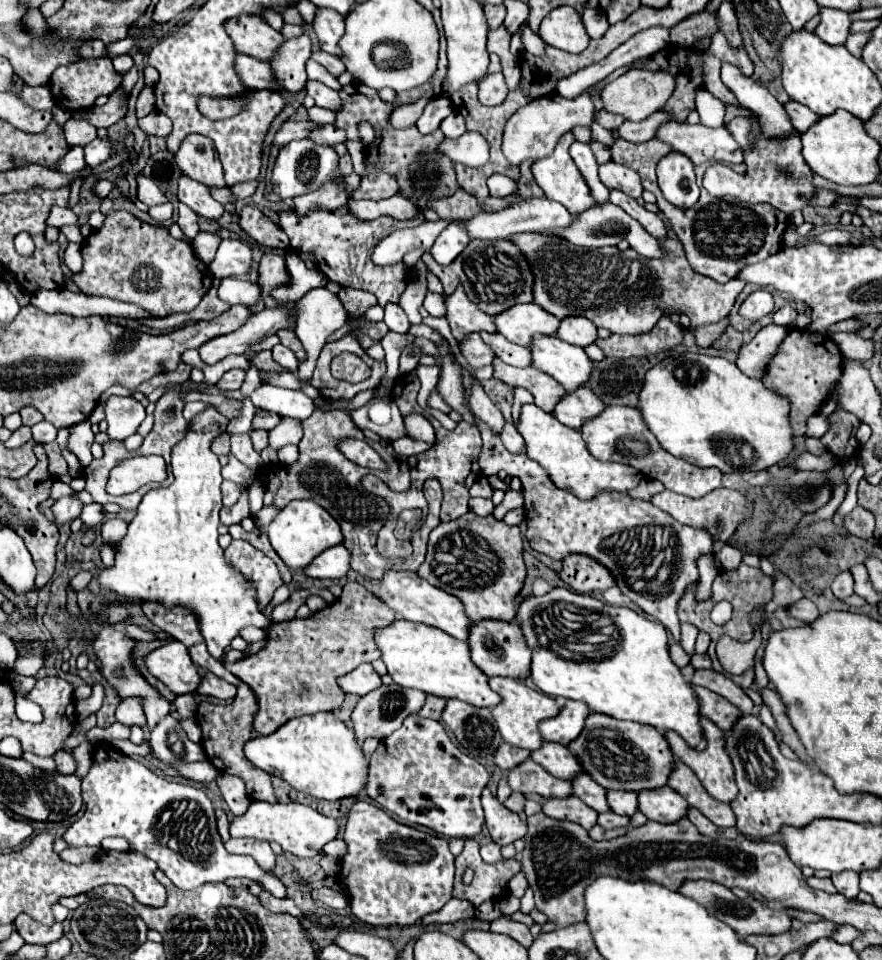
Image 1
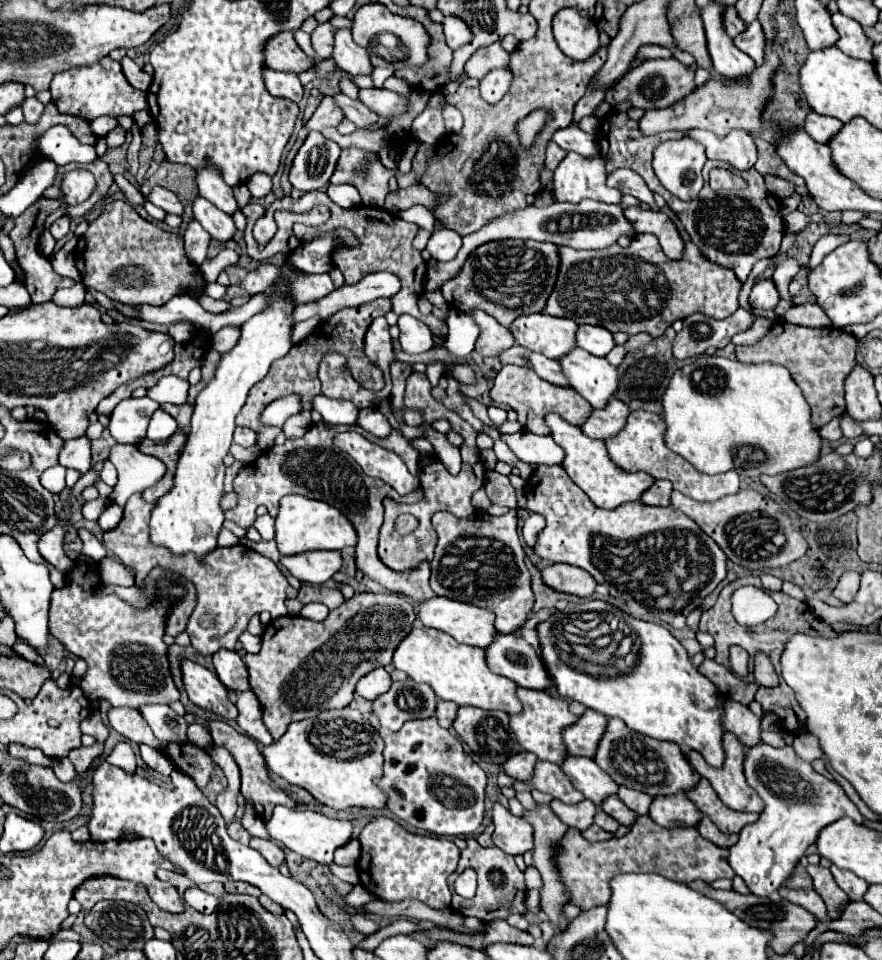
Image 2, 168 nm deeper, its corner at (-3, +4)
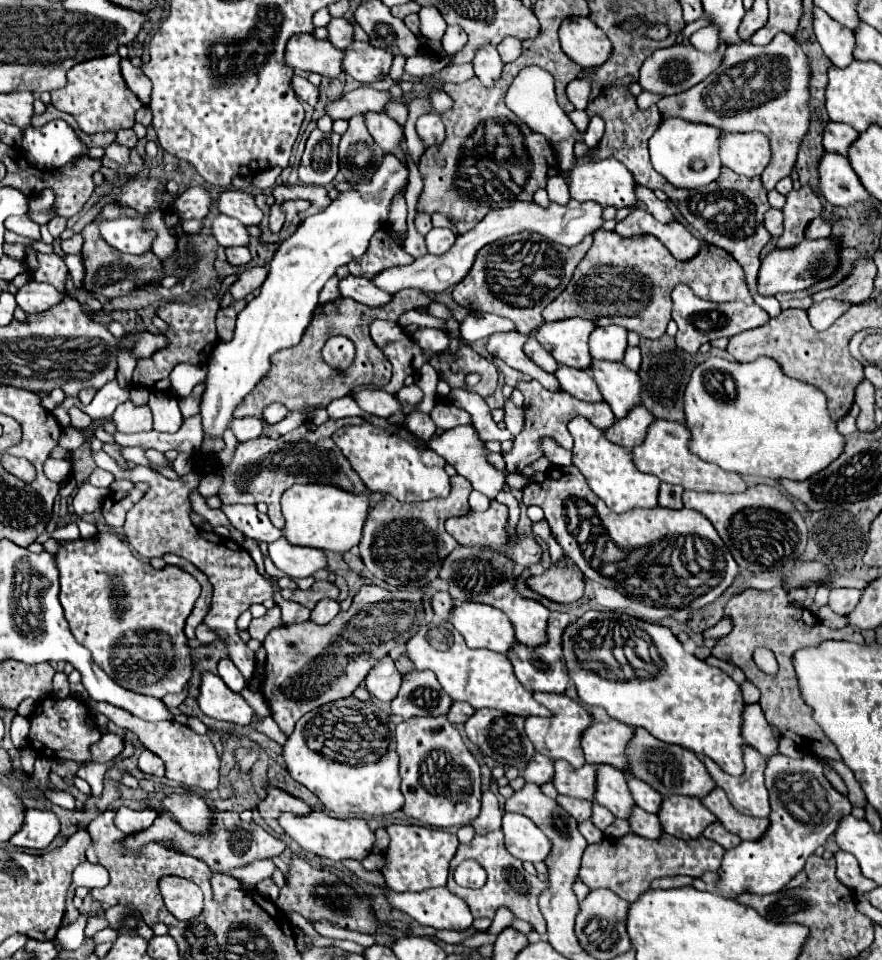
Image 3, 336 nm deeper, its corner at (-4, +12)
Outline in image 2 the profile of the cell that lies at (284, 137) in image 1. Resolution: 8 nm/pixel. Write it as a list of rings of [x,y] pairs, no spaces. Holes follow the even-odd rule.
[[[326,96],[312,114],[312,118],[306,122],[306,130],[322,132],[328,126],[338,126],[340,120],[342,120],[342,110],[338,110],[338,106],[330,96]]]

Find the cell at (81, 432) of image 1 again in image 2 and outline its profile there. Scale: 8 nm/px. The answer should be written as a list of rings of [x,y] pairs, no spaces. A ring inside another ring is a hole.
[[[80,436],[70,442],[64,442],[60,450],[60,464],[66,468],[76,468],[82,474],[86,474],[91,467],[91,458],[91,441],[88,436]]]

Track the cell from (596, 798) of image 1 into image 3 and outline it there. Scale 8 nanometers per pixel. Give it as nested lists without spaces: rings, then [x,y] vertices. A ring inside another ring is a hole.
[[[635,808],[631,818],[629,818],[629,824],[631,828],[635,830],[635,834],[643,836],[643,838],[651,838],[651,840],[659,840],[661,834],[663,834],[663,828],[661,828],[661,822],[655,814],[647,814],[645,810],[641,808]]]

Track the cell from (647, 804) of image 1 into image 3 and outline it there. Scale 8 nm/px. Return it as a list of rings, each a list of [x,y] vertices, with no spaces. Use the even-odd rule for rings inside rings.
[[[665,796],[659,810],[659,820],[667,834],[685,840],[699,838],[711,822],[717,822],[703,802],[691,796]]]

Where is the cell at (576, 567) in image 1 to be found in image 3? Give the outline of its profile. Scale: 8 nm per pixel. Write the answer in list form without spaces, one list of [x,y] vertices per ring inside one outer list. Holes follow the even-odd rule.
[[[575,564],[551,566],[543,574],[527,578],[525,584],[539,596],[545,596],[557,604],[575,602],[585,592],[585,582],[579,578],[579,570]]]

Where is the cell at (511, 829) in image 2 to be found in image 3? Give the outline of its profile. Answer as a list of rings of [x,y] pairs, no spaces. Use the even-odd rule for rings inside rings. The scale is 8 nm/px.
[[[507,812],[503,816],[507,850],[523,862],[545,862],[551,852],[551,840],[525,816]]]

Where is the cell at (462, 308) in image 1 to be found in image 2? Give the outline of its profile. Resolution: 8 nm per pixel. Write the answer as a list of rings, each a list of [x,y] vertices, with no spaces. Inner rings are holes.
[[[472,310],[470,316],[480,326],[480,336],[476,340],[476,352],[482,356],[498,356],[504,348],[514,344],[512,332],[498,324],[490,314],[484,310]]]

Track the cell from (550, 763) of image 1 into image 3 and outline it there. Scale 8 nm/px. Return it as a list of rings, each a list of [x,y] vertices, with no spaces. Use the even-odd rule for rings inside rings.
[[[597,766],[597,792],[595,800],[609,808],[615,818],[629,820],[631,810],[635,808],[635,800],[627,788],[627,778],[621,770],[613,766]]]

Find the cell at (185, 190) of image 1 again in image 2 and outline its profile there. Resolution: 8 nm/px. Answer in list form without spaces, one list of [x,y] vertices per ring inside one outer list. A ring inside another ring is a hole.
[[[196,196],[192,200],[192,210],[194,210],[194,218],[202,224],[202,228],[216,240],[230,240],[236,226],[232,222],[230,214],[222,214],[222,210],[218,210],[210,200]]]

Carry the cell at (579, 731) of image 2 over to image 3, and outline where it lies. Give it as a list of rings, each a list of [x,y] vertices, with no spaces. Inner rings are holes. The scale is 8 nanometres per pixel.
[[[611,720],[607,724],[595,722],[581,740],[585,760],[589,764],[609,764],[617,766],[617,770],[629,772],[629,758],[625,754],[627,744],[633,738],[633,728],[625,726],[617,720]]]

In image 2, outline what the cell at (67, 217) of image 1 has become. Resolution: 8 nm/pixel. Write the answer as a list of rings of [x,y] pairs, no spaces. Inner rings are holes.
[[[60,216],[52,226],[50,226],[50,232],[56,240],[60,240],[62,236],[66,236],[70,232],[70,218],[68,216]]]

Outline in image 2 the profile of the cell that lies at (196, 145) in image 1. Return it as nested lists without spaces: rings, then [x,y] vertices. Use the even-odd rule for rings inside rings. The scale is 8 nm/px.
[[[206,164],[202,166],[202,170],[196,170],[196,184],[198,184],[198,192],[204,198],[208,198],[214,206],[218,206],[222,212],[232,214],[234,210],[238,210],[238,204],[232,196],[232,188],[226,186],[222,174],[218,174],[214,166]]]

